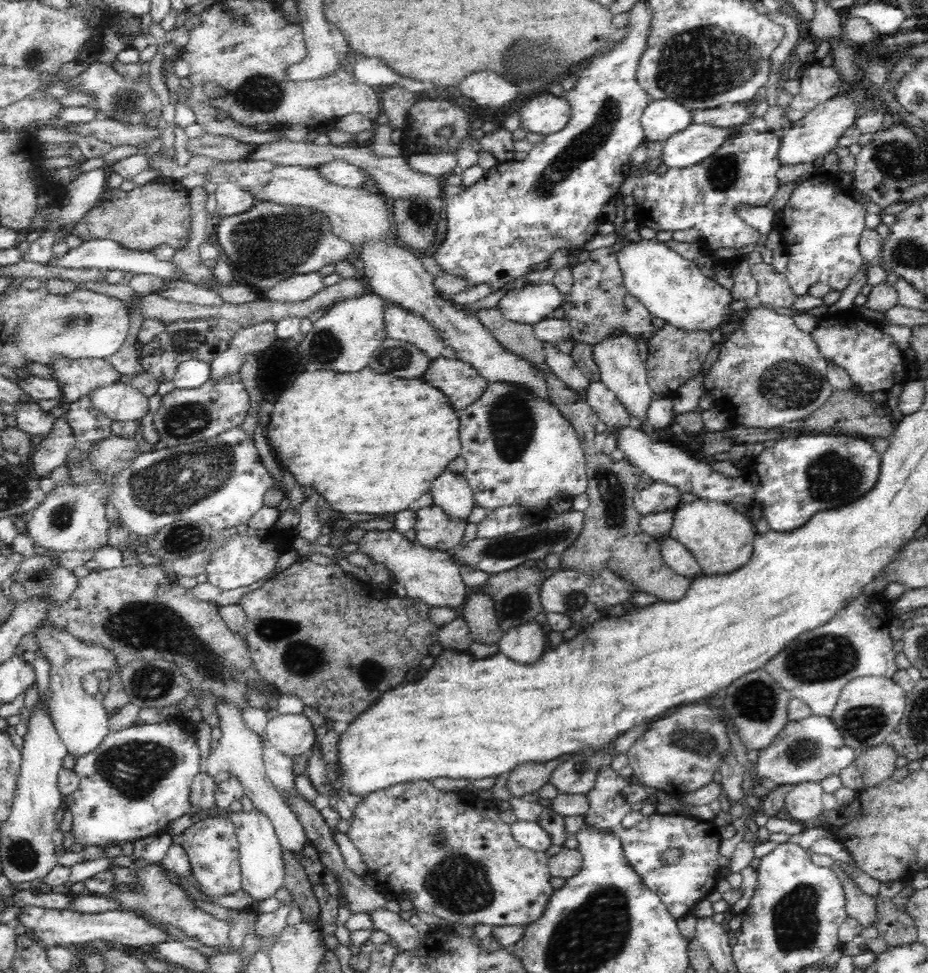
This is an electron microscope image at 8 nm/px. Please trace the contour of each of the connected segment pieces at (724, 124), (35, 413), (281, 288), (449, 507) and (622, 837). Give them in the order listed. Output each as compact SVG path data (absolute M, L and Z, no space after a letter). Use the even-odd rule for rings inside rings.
M750 104L720 105L719 107L693 110L693 124L728 129L744 125L750 118L752 106Z
M16 402L17 427L28 434L44 438L52 430L56 418L48 411L42 411L35 402Z
M318 272L290 276L266 291L263 297L276 302L302 302L324 288L322 279Z
M444 472L432 486L432 499L434 505L442 508L446 515L452 519L467 520L472 509L477 506L474 493L467 484L463 474Z
M655 812L649 816L643 816L643 819L632 826L632 828L618 827L617 835L619 842L623 846L623 858L627 863L638 873L639 878L643 883L656 895L661 898L661 901L667 906L668 912L677 921L679 918L693 913L695 906L707 898L710 892L716 890L717 881L720 879L718 865L719 846L722 842L720 835L718 835L718 827L711 821L699 821L686 816L684 814L676 813L658 813ZM669 848L680 849L680 858L678 862L666 866L661 860L661 854Z

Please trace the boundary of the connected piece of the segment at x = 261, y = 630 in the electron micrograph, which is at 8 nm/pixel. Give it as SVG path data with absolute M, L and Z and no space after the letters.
M296 560L292 565L268 579L260 588L244 596L240 603L246 613L246 641L248 641L250 659L262 676L262 679L268 680L273 684L279 694L288 694L288 696L298 696L306 706L316 708L326 720L334 722L352 722L354 718L362 715L368 708L376 704L376 700L384 694L393 690L402 683L406 683L406 674L410 668L421 666L420 661L428 655L428 648L438 640L438 630L440 626L430 620L430 608L420 602L410 598L399 598L390 591L382 591L371 585L358 584L352 581L349 575L339 567L338 564L318 564L312 561Z

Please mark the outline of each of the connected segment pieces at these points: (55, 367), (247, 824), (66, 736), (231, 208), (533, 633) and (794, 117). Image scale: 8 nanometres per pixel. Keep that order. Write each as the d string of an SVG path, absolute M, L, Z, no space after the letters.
M59 359L48 364L48 367L52 367L52 379L56 379L60 383L62 398L60 398L59 402L65 407L71 402L81 399L82 396L88 396L90 392L94 392L94 390L98 390L102 386L118 383L121 376L108 359Z
M254 807L249 811L230 812L228 818L234 823L239 840L239 861L242 871L242 890L247 892L254 901L273 897L285 881L285 864L282 856L282 845L278 833L266 813Z
M52 623L48 624L48 626L42 626L41 629L36 629L35 636L38 640L38 645L39 645L39 649L37 652L44 653L44 655L48 657L48 661L50 661L49 680L50 680L50 689L52 689L52 700L50 700L50 709L52 709L52 720L54 726L56 727L56 731L58 731L58 735L60 735L60 738L63 740L63 743L68 748L68 753L72 754L72 756L75 756L75 758L80 758L80 756L89 754L90 752L93 752L96 748L98 748L98 746L105 740L106 736L108 736L109 732L111 731L111 729L109 728L109 720L110 720L109 712L105 709L103 701L98 701L94 698L94 696L86 694L86 691L81 687L82 686L81 678L85 674L94 672L94 670L112 671L112 673L110 674L111 676L114 671L117 671L116 657L114 657L114 653L110 651L110 649L106 649L94 643L86 642L81 638L75 638L75 636L72 636L70 633L66 632L62 628L56 628L55 626L52 625Z
M233 182L219 184L215 190L215 198L217 199L216 212L223 218L244 214L254 206L255 202L254 196Z
M526 621L526 624L503 631L498 642L498 652L518 663L533 663L548 649L550 640L538 622Z
M814 61L806 64L800 80L800 91L785 107L785 119L792 123L801 120L803 116L822 101L830 100L846 88L846 83L840 79L840 73L834 66L821 66Z

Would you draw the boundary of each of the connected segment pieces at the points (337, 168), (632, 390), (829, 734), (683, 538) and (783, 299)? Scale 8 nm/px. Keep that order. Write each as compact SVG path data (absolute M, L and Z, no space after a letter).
M332 160L316 169L320 171L320 175L324 179L341 187L363 189L364 186L368 186L372 182L372 178L366 171L354 164L348 164L345 160Z
M614 334L608 340L596 344L593 357L601 372L601 381L615 394L618 403L625 408L629 418L636 420L638 424L648 424L648 406L652 402L653 390L647 379L647 370L644 361L640 358L638 347L631 336Z
M810 716L788 721L768 748L758 750L757 778L768 778L779 785L804 781L819 782L826 776L845 775L852 771L858 752L846 747L842 733L830 717Z
M694 500L674 511L670 538L678 540L698 560L702 574L729 573L749 560L758 536L755 526L730 505L712 500Z
M763 261L752 265L750 273L758 281L757 297L776 308L790 308L797 295L794 294L785 274L776 272L772 266Z

